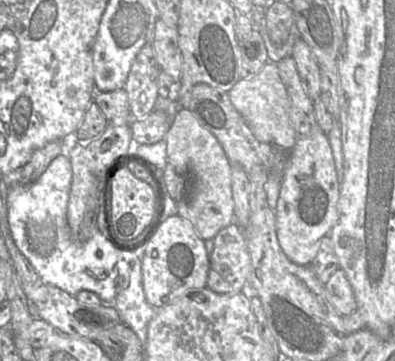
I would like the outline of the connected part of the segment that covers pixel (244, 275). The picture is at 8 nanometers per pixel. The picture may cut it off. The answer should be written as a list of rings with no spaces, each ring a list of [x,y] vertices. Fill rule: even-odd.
[[[232,222],[216,234],[213,242],[206,287],[218,294],[248,291],[251,259],[243,229]]]

